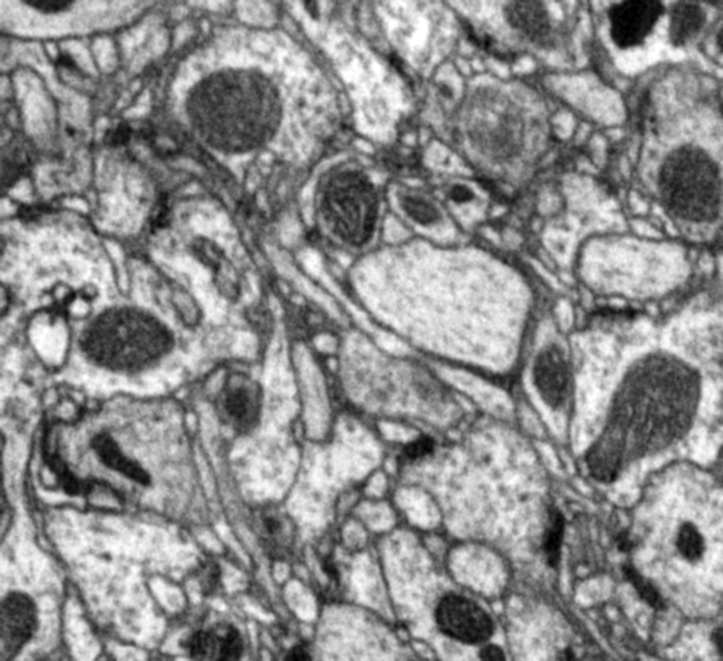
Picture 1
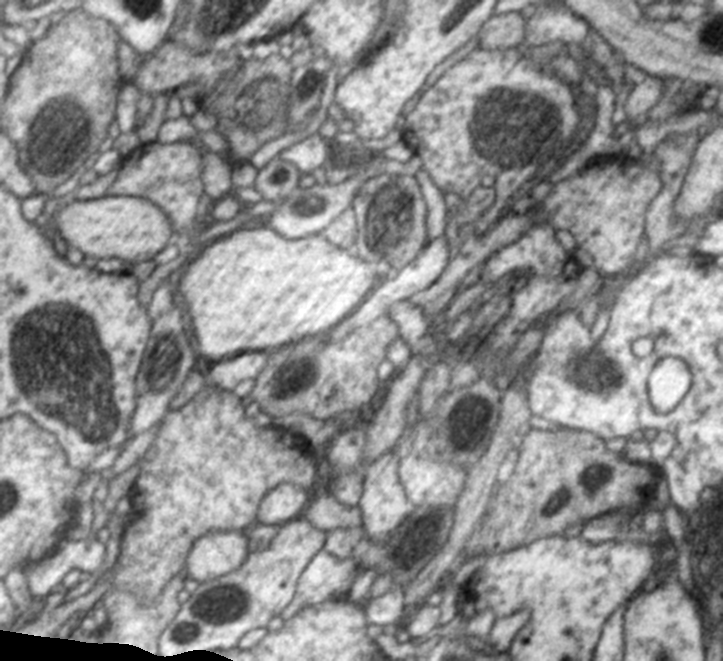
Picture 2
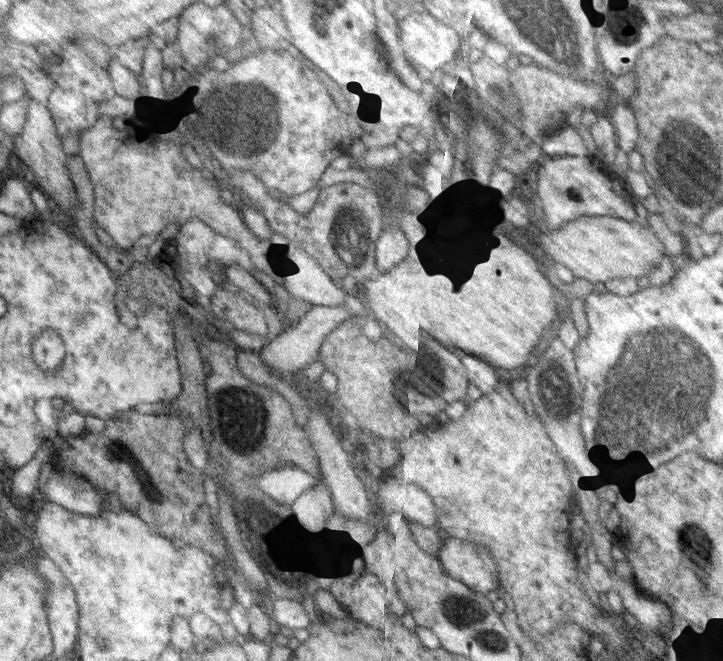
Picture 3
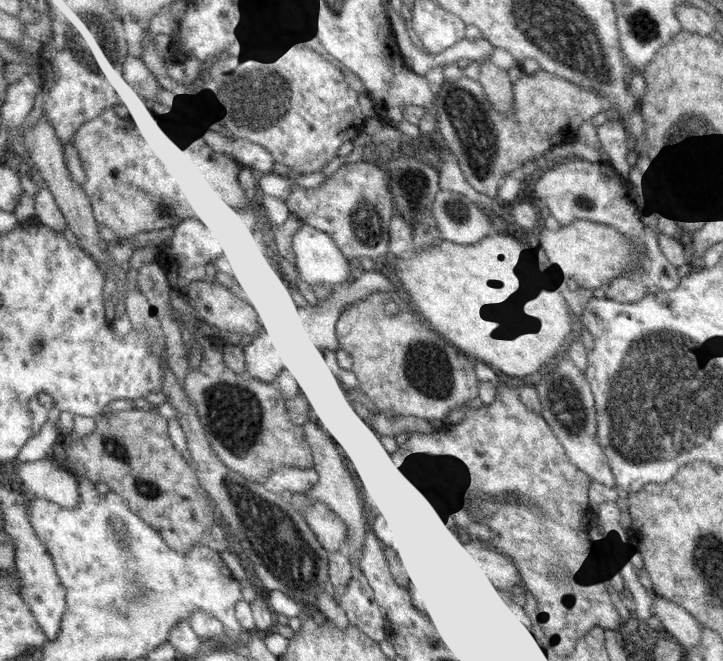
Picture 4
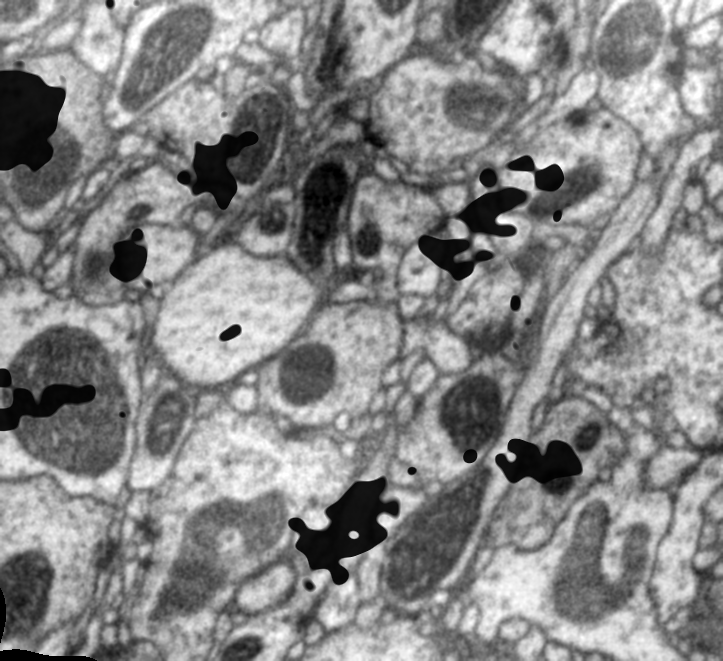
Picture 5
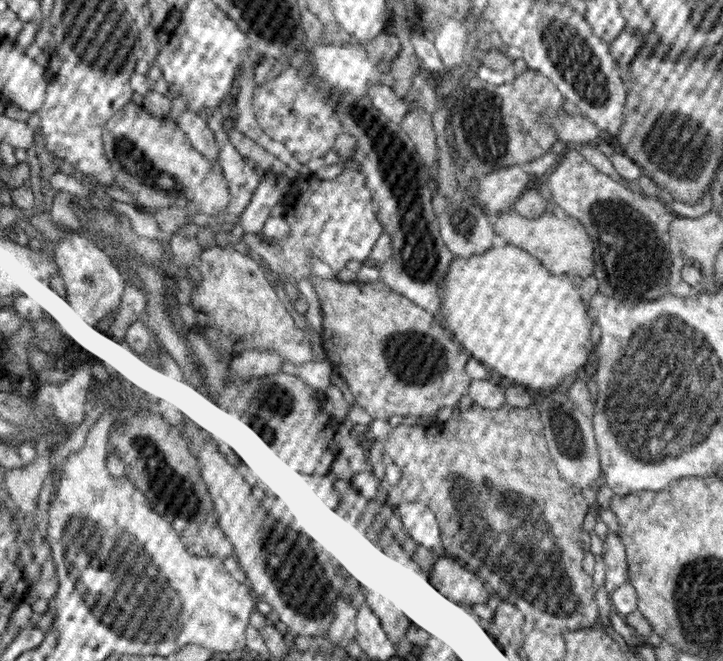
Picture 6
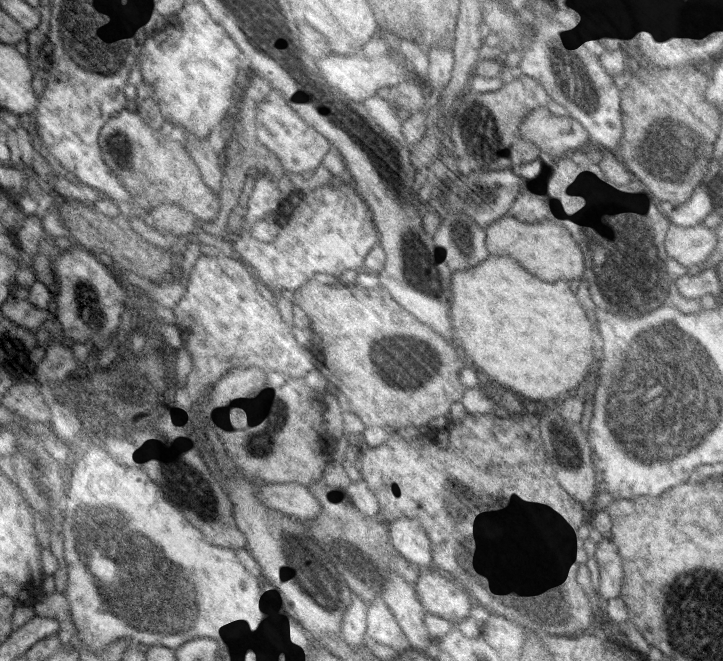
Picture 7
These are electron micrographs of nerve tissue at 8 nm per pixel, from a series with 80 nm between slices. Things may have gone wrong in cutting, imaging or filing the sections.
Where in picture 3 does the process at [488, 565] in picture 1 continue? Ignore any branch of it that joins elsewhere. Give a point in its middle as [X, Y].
[469, 562]

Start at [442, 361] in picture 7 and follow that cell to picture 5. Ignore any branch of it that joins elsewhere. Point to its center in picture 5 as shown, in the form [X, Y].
[336, 367]

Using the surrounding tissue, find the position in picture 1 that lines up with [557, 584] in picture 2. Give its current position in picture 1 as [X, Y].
[131, 553]

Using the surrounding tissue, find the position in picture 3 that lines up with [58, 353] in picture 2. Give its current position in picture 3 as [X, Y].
[660, 383]

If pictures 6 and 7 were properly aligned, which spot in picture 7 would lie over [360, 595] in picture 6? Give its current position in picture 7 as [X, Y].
[371, 582]

